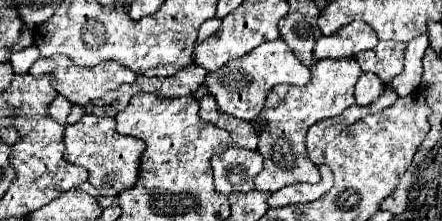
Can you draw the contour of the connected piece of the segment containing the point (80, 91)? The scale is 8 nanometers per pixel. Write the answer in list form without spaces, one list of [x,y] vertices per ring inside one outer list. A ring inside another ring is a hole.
[[[55,54],[51,58],[39,58],[31,70],[29,70],[31,76],[39,78],[43,74],[51,74],[51,86],[61,94],[65,96],[69,102],[73,104],[81,104],[81,106],[87,106],[91,100],[95,98],[101,98],[103,94],[111,92],[111,90],[117,90],[121,84],[131,84],[137,74],[133,70],[129,70],[127,66],[119,64],[119,62],[103,62],[103,64],[97,64],[93,68],[83,68],[83,66],[75,66],[67,56],[63,54]]]

